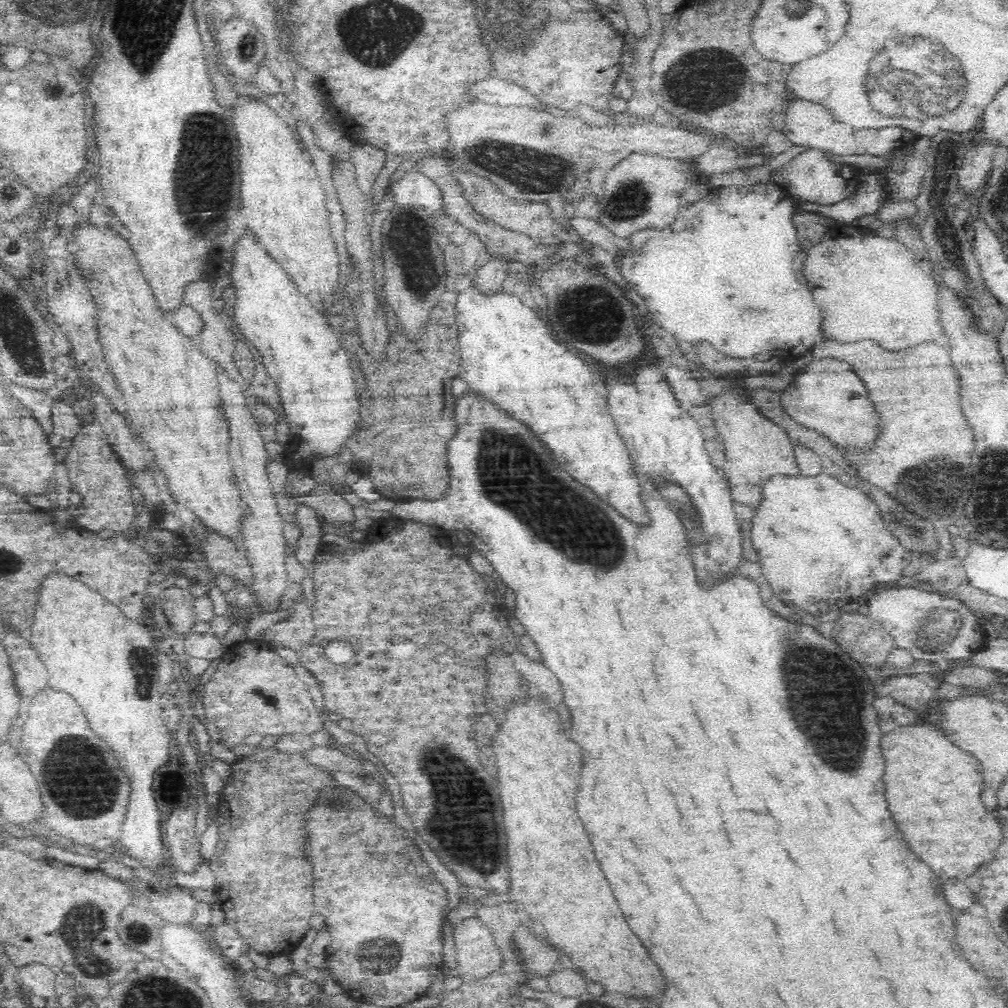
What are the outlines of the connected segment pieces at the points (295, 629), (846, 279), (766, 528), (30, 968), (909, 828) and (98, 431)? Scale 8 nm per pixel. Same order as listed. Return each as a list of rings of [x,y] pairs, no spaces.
[[[306,601],[296,603],[294,612],[288,619],[279,622],[278,625],[269,626],[263,630],[260,638],[267,641],[272,648],[280,646],[292,652],[304,652],[314,644],[316,628],[310,624],[313,613],[306,606]]]
[[[828,230],[818,244],[808,248],[808,258],[804,262],[802,272],[806,278],[806,286],[810,288],[816,304],[822,310],[824,332],[832,340],[850,344],[868,338],[882,344],[886,350],[894,350],[906,348],[910,344],[920,344],[922,340],[930,340],[938,334],[936,284],[932,286],[932,280],[912,260],[910,250],[894,238],[870,234],[862,236],[860,232],[854,232],[852,236],[830,236]]]
[[[816,474],[816,476],[770,476],[762,490],[762,500],[756,508],[756,514],[752,516],[750,520],[750,544],[752,548],[756,550],[758,558],[760,558],[760,566],[762,566],[762,576],[764,580],[770,584],[772,592],[774,592],[774,598],[786,602],[786,604],[792,604],[796,606],[798,610],[810,614],[812,618],[820,620],[820,622],[832,622],[838,618],[838,612],[842,610],[844,604],[850,604],[850,602],[858,602],[866,592],[874,590],[878,584],[890,584],[890,582],[896,582],[900,578],[900,572],[906,568],[908,564],[908,552],[900,550],[900,544],[896,544],[896,540],[890,536],[890,532],[884,528],[882,524],[882,518],[878,516],[878,510],[876,506],[872,504],[872,500],[860,492],[858,488],[854,486],[848,486],[844,482],[838,482],[836,478],[832,476],[826,476],[826,474]]]
[[[30,963],[16,970],[16,977],[21,987],[30,990],[29,995],[41,996],[45,999],[56,994],[55,973],[56,969],[44,963]]]
[[[932,722],[898,725],[896,730],[882,734],[882,752],[886,760],[886,800],[894,822],[910,848],[936,874],[948,878],[958,872],[970,874],[994,854],[1002,830],[998,820],[982,808],[982,768],[974,754],[958,748]]]
[[[95,420],[92,424],[81,427],[72,440],[64,463],[68,467],[74,491],[83,496],[84,507],[82,514],[73,517],[74,522],[95,533],[108,528],[119,534],[130,534],[135,514],[129,500],[125,468],[111,449],[103,424]]]

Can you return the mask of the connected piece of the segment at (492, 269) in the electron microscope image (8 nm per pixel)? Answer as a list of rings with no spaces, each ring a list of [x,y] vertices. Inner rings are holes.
[[[492,258],[486,265],[478,267],[473,272],[472,288],[482,297],[490,297],[501,292],[506,277],[506,261]]]

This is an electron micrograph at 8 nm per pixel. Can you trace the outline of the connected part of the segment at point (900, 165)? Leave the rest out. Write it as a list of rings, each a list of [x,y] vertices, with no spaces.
[[[921,137],[915,142],[912,155],[892,159],[892,166],[885,173],[888,187],[892,189],[892,202],[912,200],[918,196],[926,170],[925,154],[930,143],[928,137]]]

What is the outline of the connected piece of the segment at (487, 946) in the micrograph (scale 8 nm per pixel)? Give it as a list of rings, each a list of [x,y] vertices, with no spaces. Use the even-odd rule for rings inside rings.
[[[466,918],[454,926],[456,968],[464,980],[482,978],[492,970],[501,971],[500,949],[488,928],[478,918]]]

